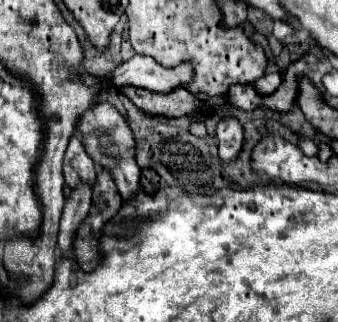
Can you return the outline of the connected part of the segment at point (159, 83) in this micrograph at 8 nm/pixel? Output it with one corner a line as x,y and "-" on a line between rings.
136,54
132,60
128,60
116,68
114,76
110,78
110,84
116,88
132,84
138,88
166,94
166,92
182,86
182,82
188,82
190,78
192,78
192,66
188,62
168,70
168,68
156,64
156,60
152,60
150,56

